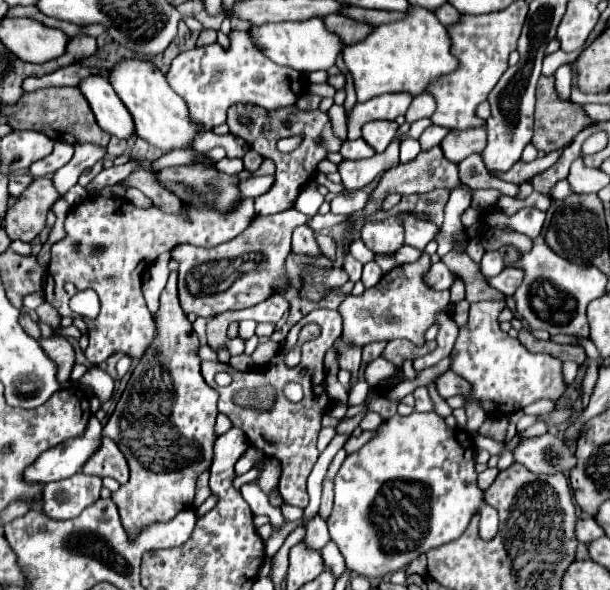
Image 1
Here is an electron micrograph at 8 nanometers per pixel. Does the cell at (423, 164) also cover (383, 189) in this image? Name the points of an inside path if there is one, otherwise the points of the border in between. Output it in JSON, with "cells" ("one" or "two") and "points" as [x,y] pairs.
{"cells":"one","points":[[402,178]]}

